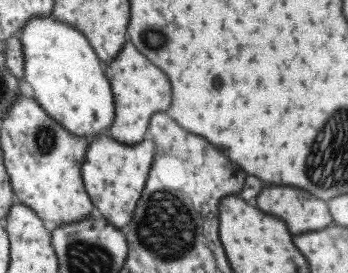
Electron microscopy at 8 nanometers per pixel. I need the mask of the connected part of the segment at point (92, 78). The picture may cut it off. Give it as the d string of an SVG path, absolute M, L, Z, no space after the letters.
M33 17L18 33L21 48L24 50L24 81L32 87L32 95L42 109L45 110L54 121L61 123L66 131L88 140L106 133L114 119L113 97L110 85L103 75L102 64L90 47L88 40L80 30L72 25L52 17Z

